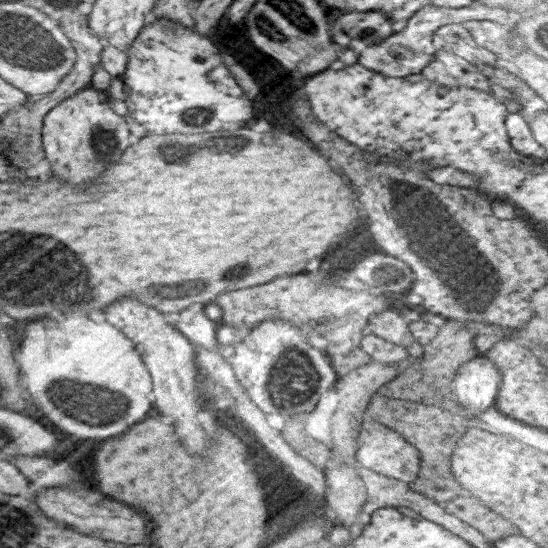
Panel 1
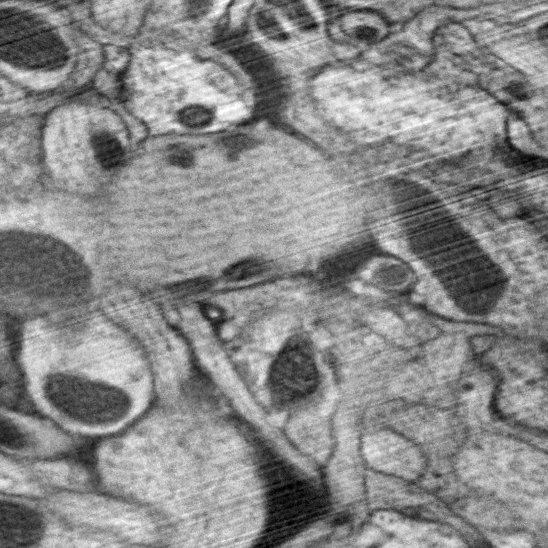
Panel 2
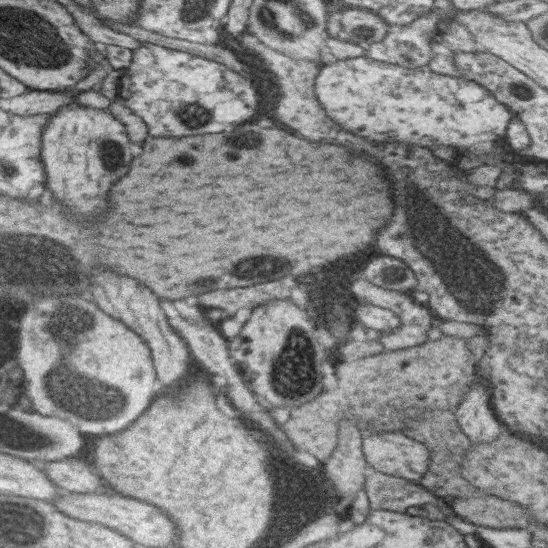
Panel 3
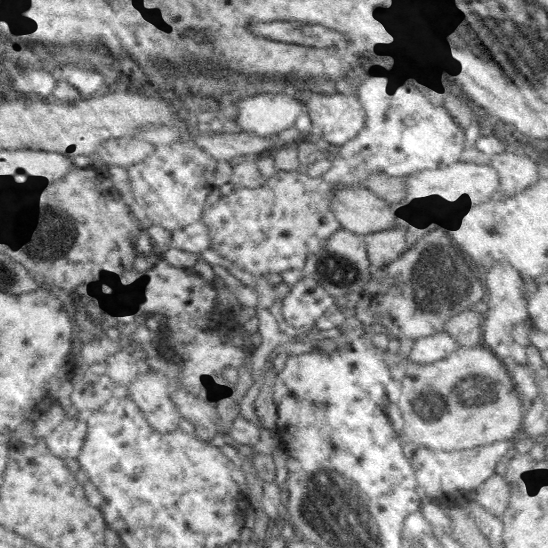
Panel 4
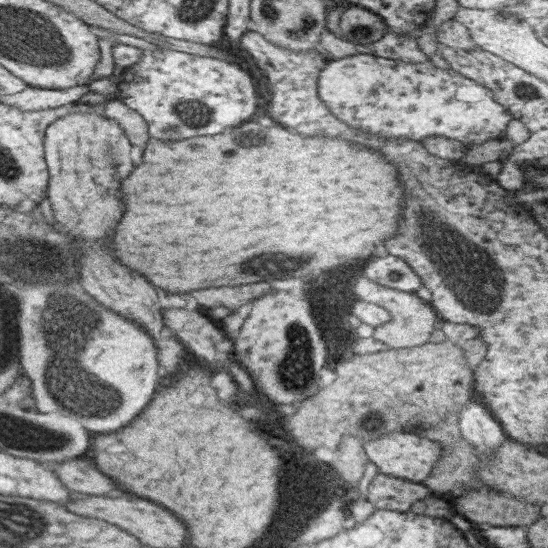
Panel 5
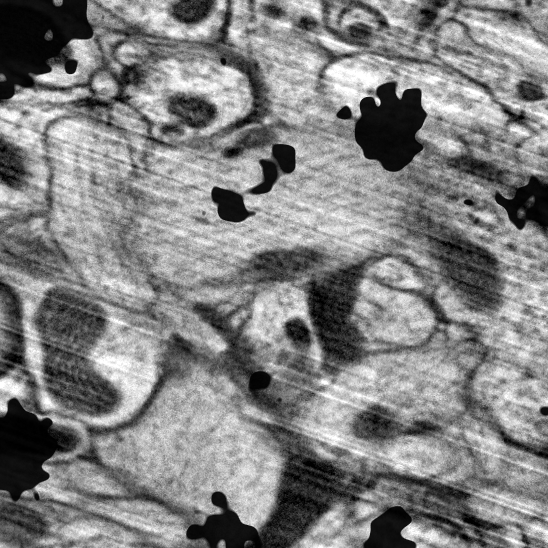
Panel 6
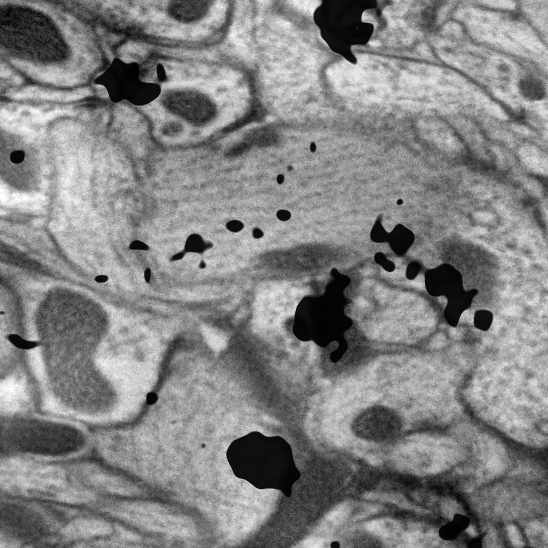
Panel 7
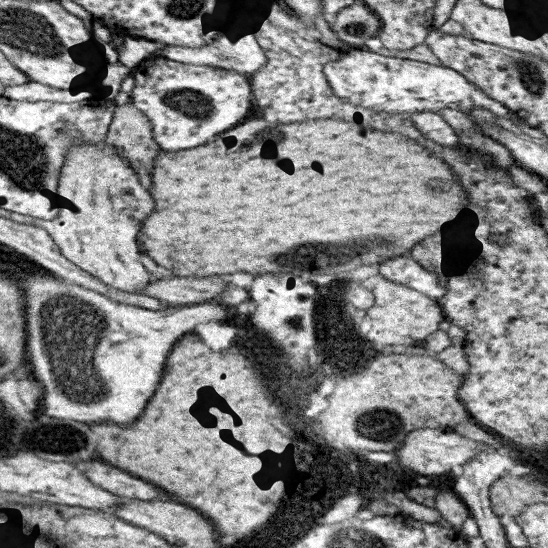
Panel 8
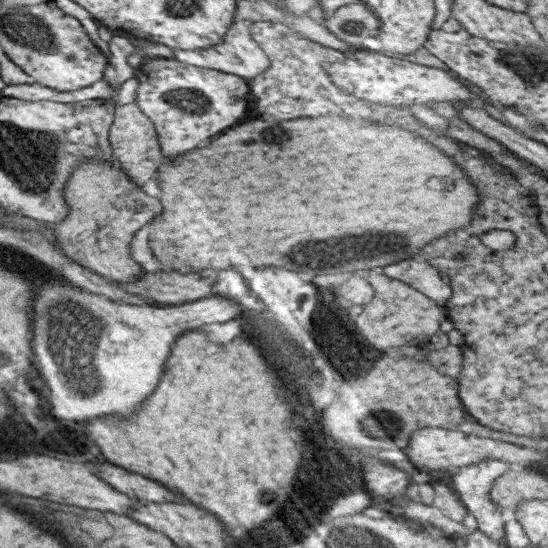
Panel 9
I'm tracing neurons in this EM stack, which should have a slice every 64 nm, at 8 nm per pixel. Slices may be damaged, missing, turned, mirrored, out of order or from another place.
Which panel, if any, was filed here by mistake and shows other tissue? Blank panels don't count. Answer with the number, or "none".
4

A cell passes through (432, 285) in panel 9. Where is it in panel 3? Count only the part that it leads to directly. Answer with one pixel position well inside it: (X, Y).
(391, 274)

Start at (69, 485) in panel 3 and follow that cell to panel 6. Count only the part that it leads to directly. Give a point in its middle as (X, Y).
(90, 477)

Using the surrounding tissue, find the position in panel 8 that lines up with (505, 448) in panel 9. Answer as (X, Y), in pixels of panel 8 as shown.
(505, 448)

